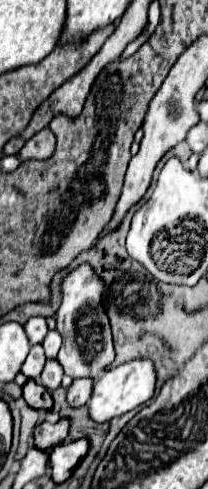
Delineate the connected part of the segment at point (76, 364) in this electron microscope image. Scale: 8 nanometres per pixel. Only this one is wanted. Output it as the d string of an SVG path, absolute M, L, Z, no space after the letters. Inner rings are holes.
M81 265L65 277L61 289L63 301L57 311L57 331L63 337L63 347L57 359L71 379L97 379L115 359L111 325L103 307L103 281L89 265Z

